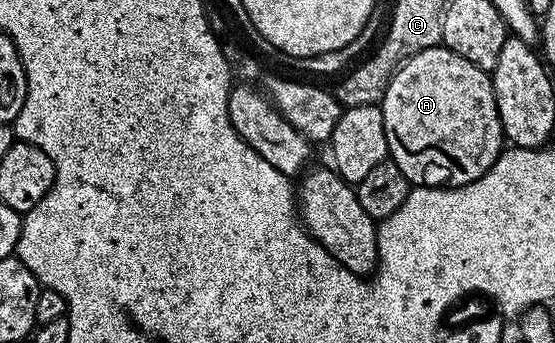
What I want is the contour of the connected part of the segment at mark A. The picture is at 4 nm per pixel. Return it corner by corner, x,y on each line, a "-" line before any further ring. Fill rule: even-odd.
442,44
417,52
399,67
385,92
381,109
390,161
395,162
401,172
405,172
412,187
467,186
480,178
499,159
505,146
503,125
499,119
490,73
477,68
477,64
469,64
465,56
457,56
457,52
448,50

